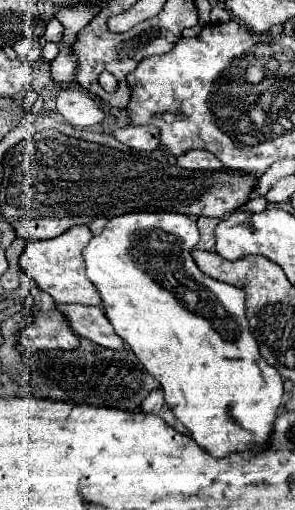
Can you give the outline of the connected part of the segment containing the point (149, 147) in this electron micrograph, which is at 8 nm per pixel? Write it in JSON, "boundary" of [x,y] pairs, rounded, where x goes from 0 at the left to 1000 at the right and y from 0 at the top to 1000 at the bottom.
{"boundary":[[[431,245],[431,249],[390,253],[383,269],[464,296],[519,296],[539,288],[539,253],[512,245],[492,245],[492,249]]]}

